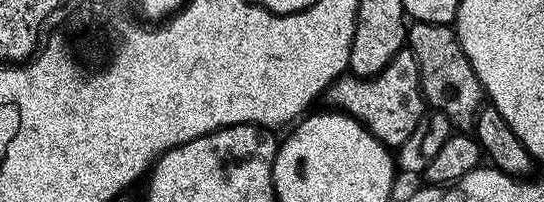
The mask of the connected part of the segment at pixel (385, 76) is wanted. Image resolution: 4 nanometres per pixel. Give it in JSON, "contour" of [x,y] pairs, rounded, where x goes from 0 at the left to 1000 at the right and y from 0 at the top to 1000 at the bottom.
{"contour":[[[750,238],[735,248],[719,297],[719,317],[711,317],[711,337],[704,337],[704,356],[691,366],[688,386],[656,386],[645,361],[619,386],[603,436],[603,485],[603,520],[610,540],[625,545],[627,559],[642,564],[653,594],[665,604],[702,713],[717,733],[737,723],[741,693],[748,693],[748,673],[763,653],[763,614],[770,614],[770,594],[785,559],[785,510],[781,480],[774,470],[774,381],[767,332],[767,282]]]}

